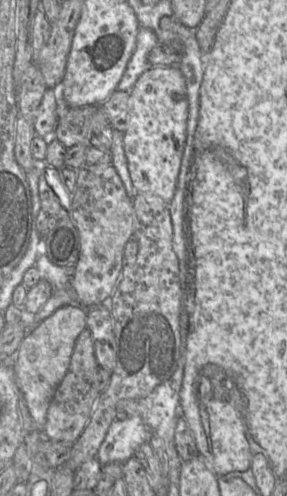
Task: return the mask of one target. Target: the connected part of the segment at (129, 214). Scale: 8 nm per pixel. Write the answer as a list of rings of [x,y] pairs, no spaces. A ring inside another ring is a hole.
[[[112,165],[81,166],[77,170],[76,189],[70,199],[69,215],[80,238],[76,271],[70,279],[68,290],[53,292],[43,307],[33,315],[34,324],[39,324],[57,309],[74,301],[79,301],[85,308],[108,303],[123,270],[125,246],[136,228],[132,197],[127,194]]]

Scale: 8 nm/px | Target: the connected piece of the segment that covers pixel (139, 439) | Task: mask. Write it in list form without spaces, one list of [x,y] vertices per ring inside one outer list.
[[[140,416],[115,420],[110,425],[96,458],[102,466],[109,463],[123,464],[135,456],[143,443],[149,442],[150,433]]]

